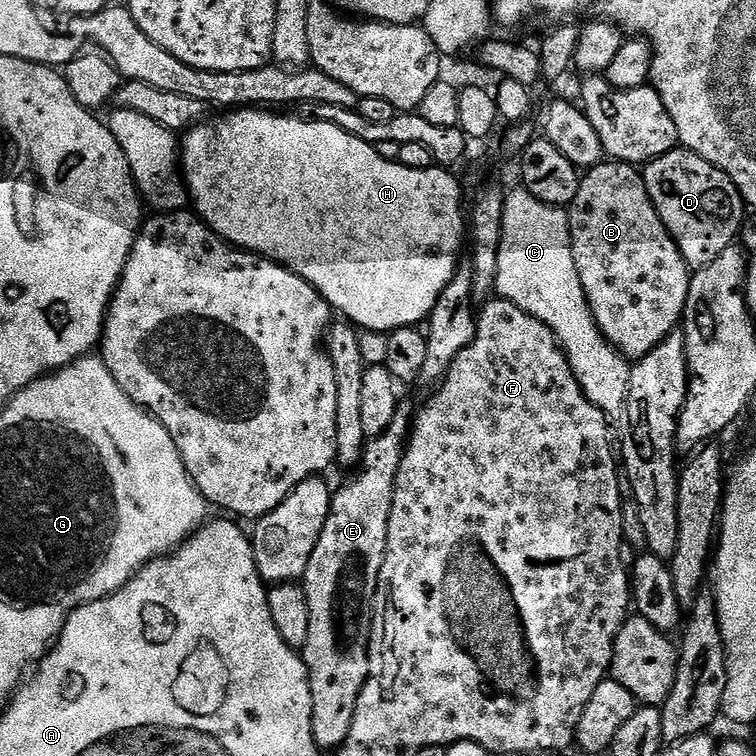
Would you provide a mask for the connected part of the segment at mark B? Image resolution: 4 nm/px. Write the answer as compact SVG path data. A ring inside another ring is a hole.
M601 162L595 168L587 169L581 175L578 194L574 198L574 202L568 205L566 211L568 213L568 229L572 239L574 266L578 270L578 278L582 278L582 290L586 290L586 302L594 314L594 322L598 322L598 326L605 338L608 339L608 343L615 346L623 356L627 356L629 361L635 362L642 359L646 354L650 354L650 350L654 350L654 346L658 346L667 336L673 335L677 331L678 325L684 318L686 294L690 290L692 278L688 263L682 258L678 246L666 230L666 226L646 190L646 182L641 169L631 164L621 164L619 162Z

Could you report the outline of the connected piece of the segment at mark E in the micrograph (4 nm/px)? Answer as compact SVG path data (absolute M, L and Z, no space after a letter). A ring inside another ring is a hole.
M404 402L397 403L390 426L365 443L364 451L360 453L360 463L349 475L353 476L332 493L326 526L322 526L318 546L314 546L314 554L310 554L310 562L302 577L302 587L310 606L310 634L302 649L312 699L310 726L314 742L322 750L336 750L344 743L346 734L350 732L350 722L354 720L354 710L362 694L362 686L368 677L368 634L372 631L372 607L376 601L376 587L386 554L394 482L398 478L398 466L404 457L413 419L414 408Z

